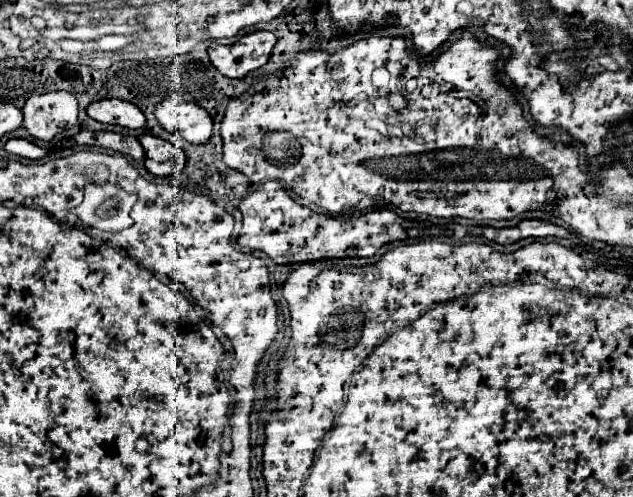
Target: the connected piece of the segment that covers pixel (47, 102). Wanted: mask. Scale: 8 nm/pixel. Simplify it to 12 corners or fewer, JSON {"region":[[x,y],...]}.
{"region":[[67,91],[33,95],[23,127],[41,141],[77,123]]}

